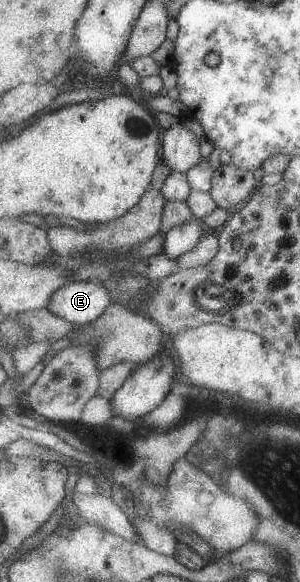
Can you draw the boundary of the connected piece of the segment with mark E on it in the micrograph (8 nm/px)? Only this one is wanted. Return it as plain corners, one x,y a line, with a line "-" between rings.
70,281
58,289
48,308
73,322
85,325
100,318
113,300
105,286
96,281

